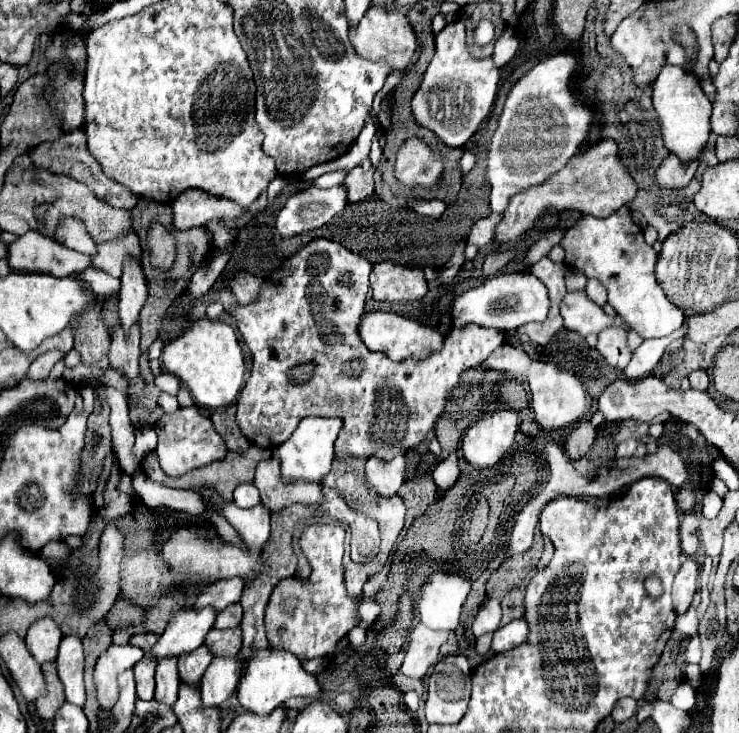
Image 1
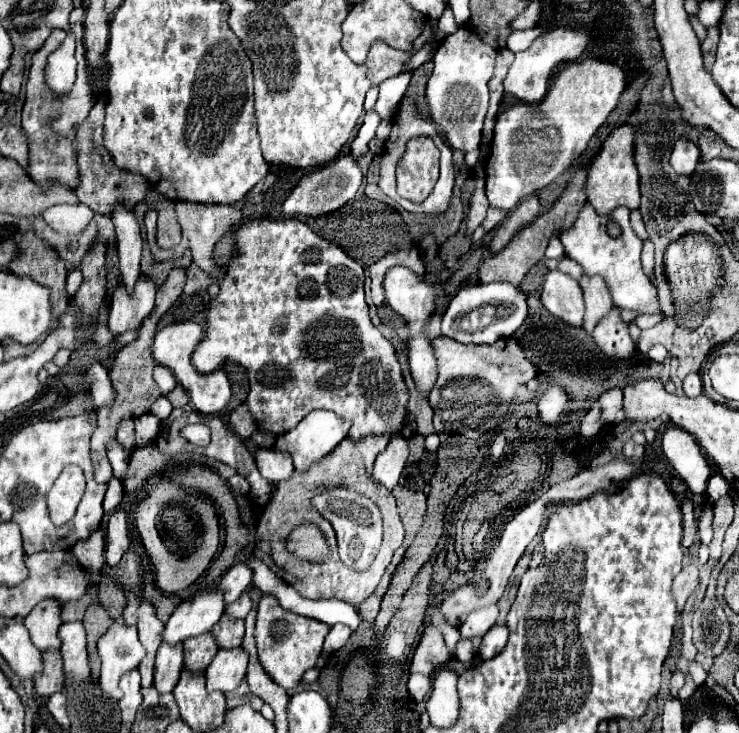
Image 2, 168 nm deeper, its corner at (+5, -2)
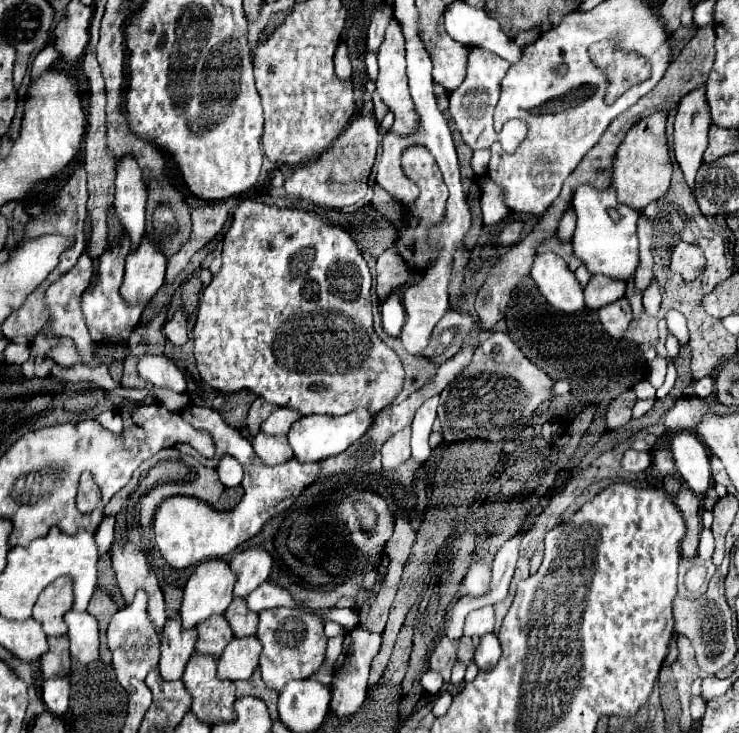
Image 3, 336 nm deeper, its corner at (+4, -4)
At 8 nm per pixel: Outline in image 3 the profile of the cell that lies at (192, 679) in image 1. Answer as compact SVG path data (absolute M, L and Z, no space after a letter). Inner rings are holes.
M213 616L197 626L197 644L195 652L219 658L225 646L231 642L233 632L223 616Z

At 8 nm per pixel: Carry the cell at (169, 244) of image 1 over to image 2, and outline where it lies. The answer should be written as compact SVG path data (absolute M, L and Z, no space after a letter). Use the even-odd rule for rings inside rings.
M176 202L176 216L178 216L178 224L182 228L182 242L178 246L174 246L172 250L160 250L158 244L156 244L156 210L148 210L146 216L144 216L144 222L146 222L146 228L148 228L148 242L150 242L150 248L152 248L152 254L156 260L166 260L166 258L172 258L172 256L182 256L182 252L186 248L190 248L192 252L192 260L194 264L198 264L202 270L206 270L208 274L212 274L212 278L218 278L218 266L216 262L212 260L212 250L214 250L214 244L228 232L234 232L238 228L238 224L242 222L242 212L234 206L228 206L228 204L194 204L194 202Z

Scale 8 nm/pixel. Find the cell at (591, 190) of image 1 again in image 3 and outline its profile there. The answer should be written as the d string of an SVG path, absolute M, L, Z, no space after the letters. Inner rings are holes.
M667 110L655 112L647 118L643 118L639 124L635 124L625 134L625 140L621 142L621 146L615 154L611 186L617 192L617 200L637 212L643 212L647 204L655 202L669 188L671 164L669 164L669 154L665 148L665 144L667 144L665 122L667 122Z

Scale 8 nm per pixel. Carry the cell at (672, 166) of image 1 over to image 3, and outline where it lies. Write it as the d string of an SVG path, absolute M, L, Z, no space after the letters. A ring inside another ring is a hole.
M697 88L683 96L675 116L675 160L685 174L685 182L693 188L695 174L703 162L707 148L707 130L711 126L705 88Z

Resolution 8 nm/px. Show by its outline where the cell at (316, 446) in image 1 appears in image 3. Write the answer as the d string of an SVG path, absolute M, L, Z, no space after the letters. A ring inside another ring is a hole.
M357 408L345 416L319 416L319 414L313 414L313 416L303 416L301 420L297 420L287 438L289 438L289 444L295 452L295 458L299 462L319 462L323 458L329 458L329 456L335 456L339 452L343 452L345 448L349 448L355 440L359 440L367 428L371 426L373 418L369 416L369 412L365 408Z

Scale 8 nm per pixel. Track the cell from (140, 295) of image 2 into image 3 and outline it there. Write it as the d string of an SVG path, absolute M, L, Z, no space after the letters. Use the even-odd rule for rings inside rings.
M143 238L139 248L125 260L125 276L121 284L121 298L127 304L147 304L163 286L167 260L163 252Z

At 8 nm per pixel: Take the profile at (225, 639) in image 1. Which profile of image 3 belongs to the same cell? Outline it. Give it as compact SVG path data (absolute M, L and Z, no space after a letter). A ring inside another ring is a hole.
M235 598L229 604L229 608L225 610L225 620L229 622L229 626L237 638L253 636L257 630L257 614L247 610L243 598Z

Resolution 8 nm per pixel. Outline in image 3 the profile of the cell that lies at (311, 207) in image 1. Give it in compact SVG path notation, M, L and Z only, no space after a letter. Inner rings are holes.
M355 116L345 132L327 148L327 152L317 162L297 168L293 176L285 180L285 190L303 202L311 202L327 210L339 210L359 202L367 194L367 178L371 174L379 142L381 136L375 120Z

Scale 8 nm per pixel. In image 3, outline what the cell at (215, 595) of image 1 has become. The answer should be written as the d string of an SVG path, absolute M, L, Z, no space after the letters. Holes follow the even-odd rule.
M251 548L239 552L231 560L231 570L237 576L233 596L235 598L249 596L259 584L263 584L269 578L271 568L273 568L273 556L267 550Z

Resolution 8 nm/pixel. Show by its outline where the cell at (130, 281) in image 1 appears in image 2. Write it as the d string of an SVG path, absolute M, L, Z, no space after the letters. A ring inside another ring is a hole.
M124 202L116 204L112 210L112 222L116 228L116 240L118 240L118 256L120 256L120 280L126 284L128 290L134 288L138 276L140 276L140 254L142 254L142 234L140 224Z

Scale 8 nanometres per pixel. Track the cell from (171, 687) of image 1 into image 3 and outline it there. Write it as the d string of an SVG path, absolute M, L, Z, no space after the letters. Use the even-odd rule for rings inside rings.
M179 616L167 620L161 634L161 660L159 660L159 672L163 680L173 682L183 676L183 670L191 658L195 640L197 640L195 628L183 630Z

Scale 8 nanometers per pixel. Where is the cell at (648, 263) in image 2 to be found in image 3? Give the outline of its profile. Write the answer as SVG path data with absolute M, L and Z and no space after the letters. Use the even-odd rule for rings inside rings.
M653 278L651 284L647 286L647 290L643 292L643 306L645 306L647 316L651 316L651 318L657 316L659 306L661 306L661 292L659 292L659 284L657 284L655 278Z

